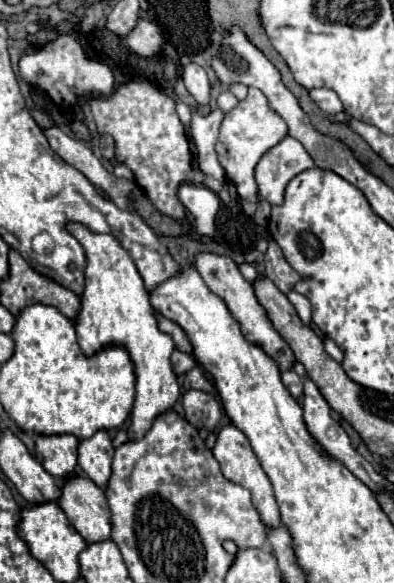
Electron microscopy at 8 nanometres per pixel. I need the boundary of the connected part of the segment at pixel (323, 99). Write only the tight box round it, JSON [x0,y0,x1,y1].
[309,88,343,116]

